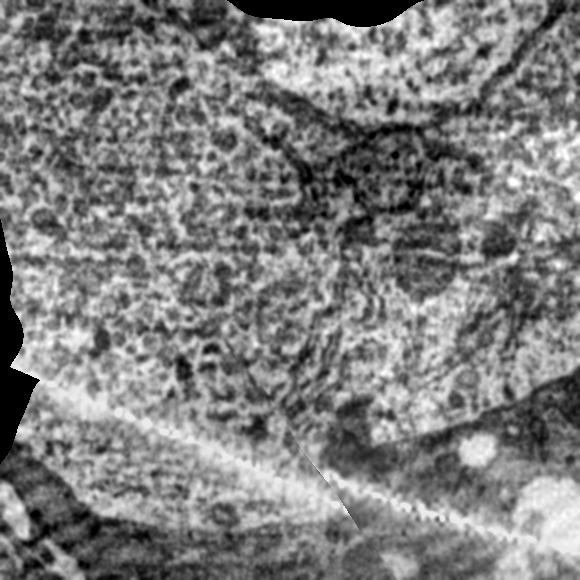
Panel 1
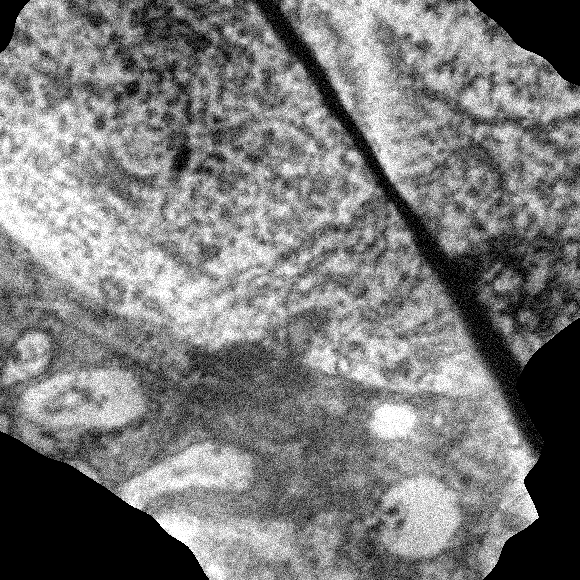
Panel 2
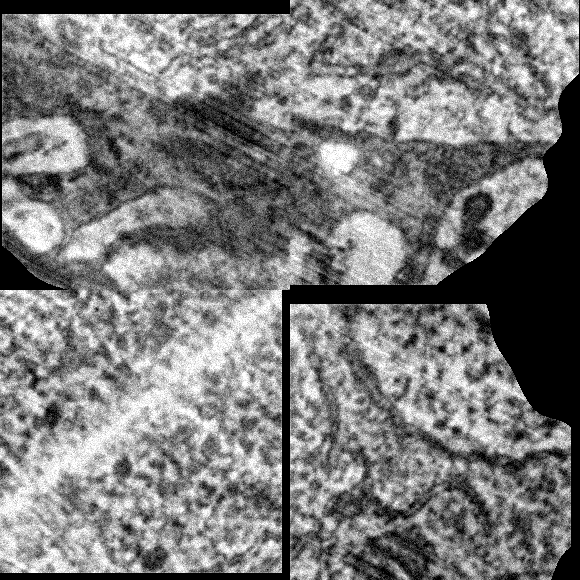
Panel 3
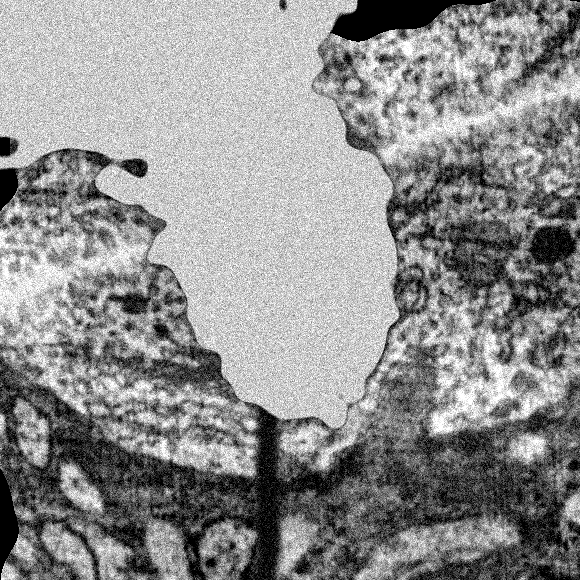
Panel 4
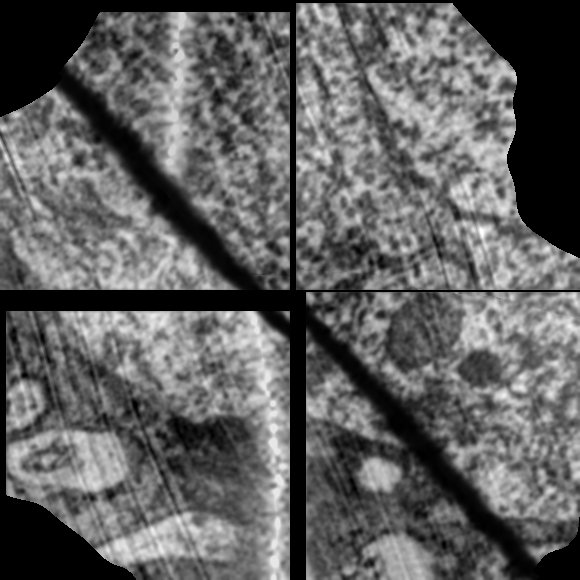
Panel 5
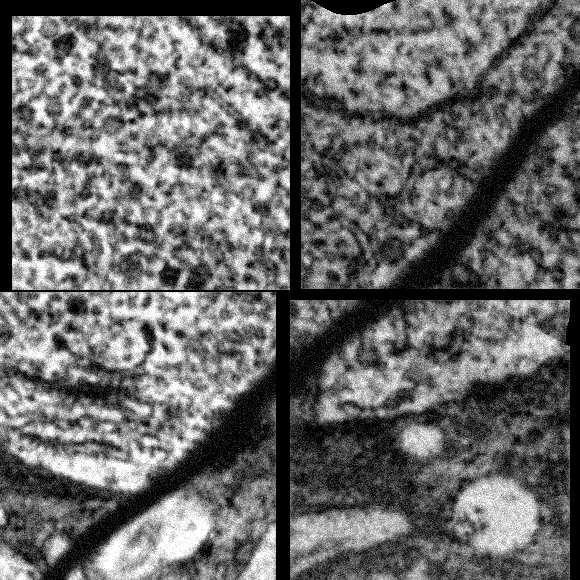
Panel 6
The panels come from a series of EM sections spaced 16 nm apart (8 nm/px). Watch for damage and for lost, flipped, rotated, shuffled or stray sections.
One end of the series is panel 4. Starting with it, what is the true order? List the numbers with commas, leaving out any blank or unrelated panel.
4, 6, 5, 2, 1, 3

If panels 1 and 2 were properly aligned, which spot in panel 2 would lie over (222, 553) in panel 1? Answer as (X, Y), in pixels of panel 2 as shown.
(88, 321)

